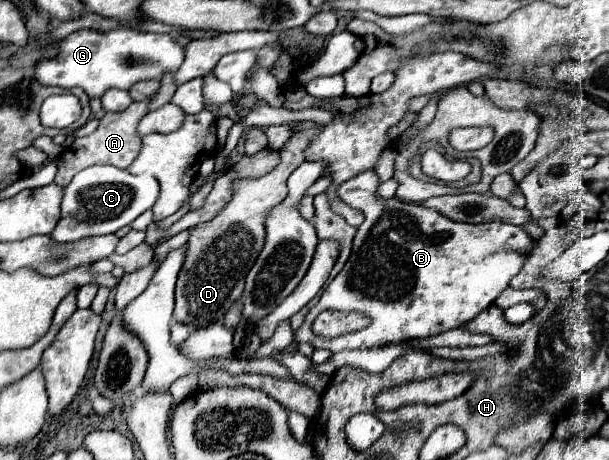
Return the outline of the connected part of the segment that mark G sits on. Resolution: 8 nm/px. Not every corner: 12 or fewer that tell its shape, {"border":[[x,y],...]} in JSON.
{"border":[[79,30],[35,64],[43,86],[101,98],[183,62],[169,34]]}

